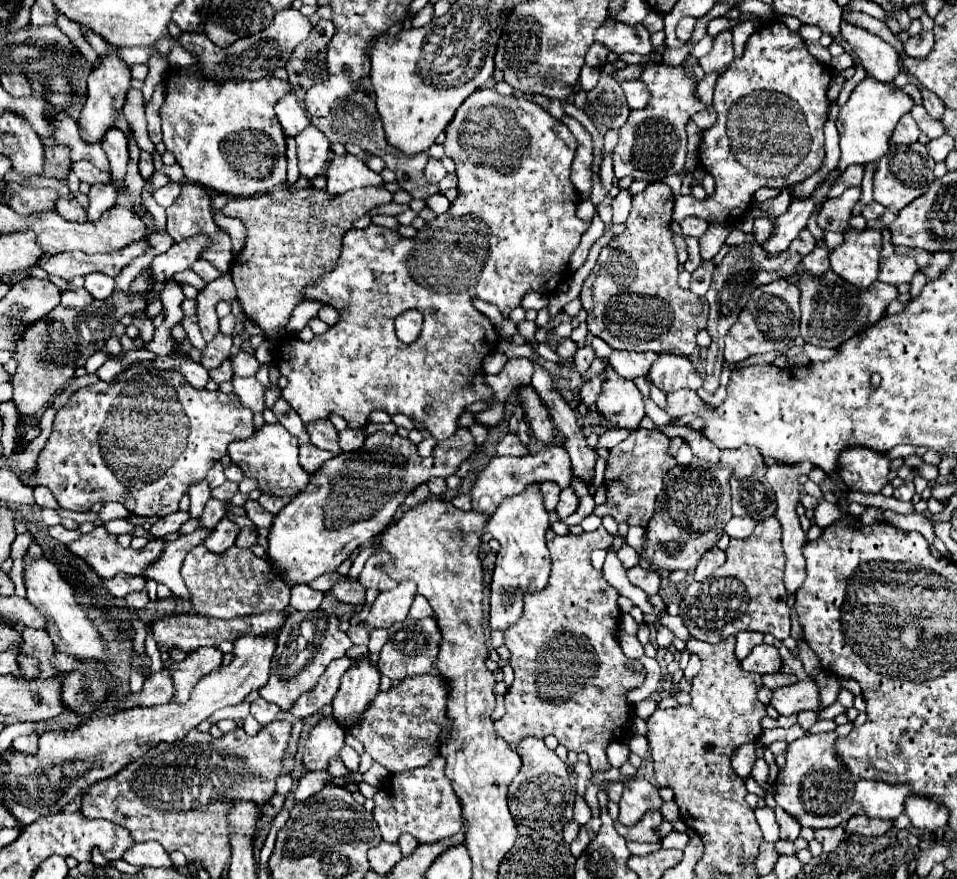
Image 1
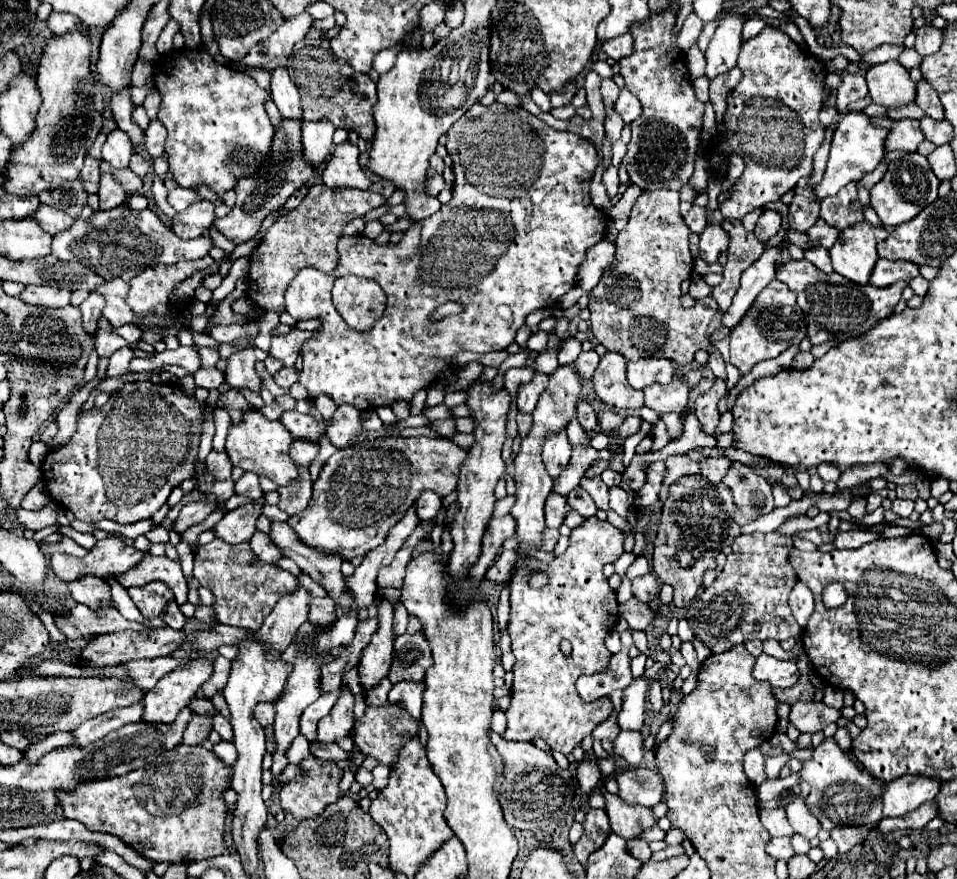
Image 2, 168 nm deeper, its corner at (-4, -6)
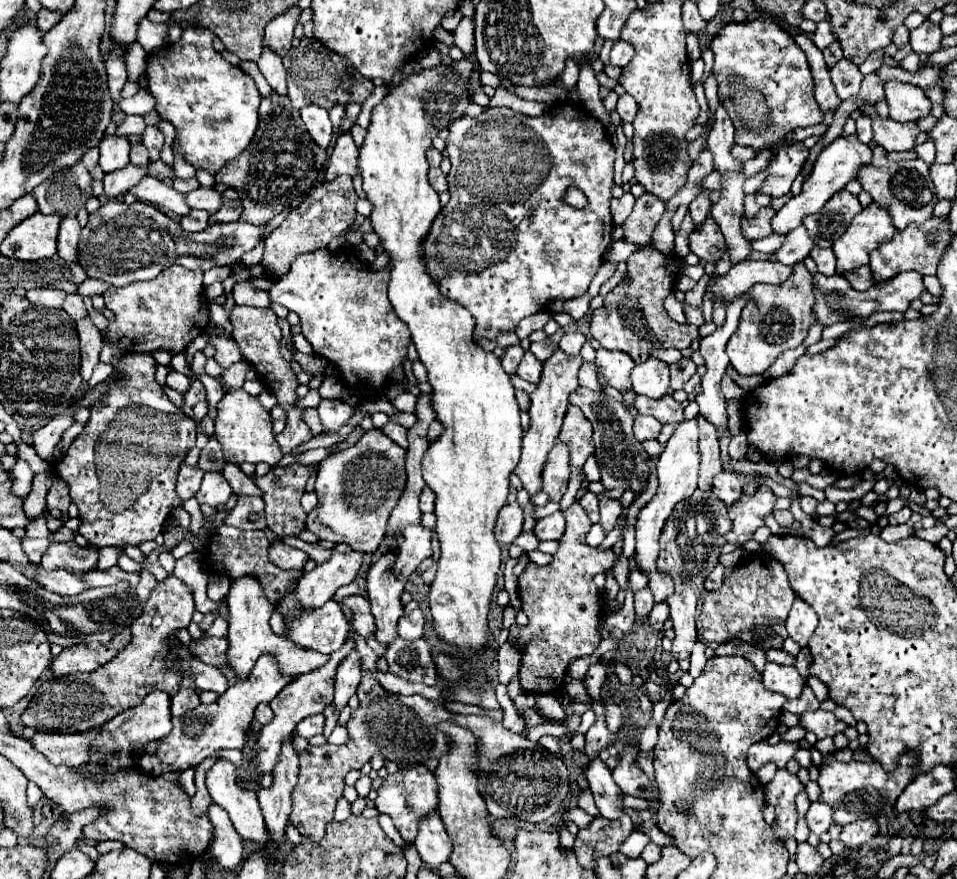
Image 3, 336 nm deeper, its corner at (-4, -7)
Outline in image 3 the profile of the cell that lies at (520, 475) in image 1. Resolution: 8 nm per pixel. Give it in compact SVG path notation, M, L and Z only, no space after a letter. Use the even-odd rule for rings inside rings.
M638 416L636 422L634 422L634 434L636 434L636 438L640 442L644 442L644 440L656 440L660 432L662 432L662 424L656 422L654 418Z

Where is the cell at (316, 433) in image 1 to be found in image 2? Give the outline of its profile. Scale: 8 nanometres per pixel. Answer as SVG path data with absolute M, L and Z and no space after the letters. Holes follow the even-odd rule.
M284 411L280 421L292 433L294 439L302 439L310 443L318 443L326 431L326 425L322 421L316 421L312 415L302 415L298 411Z

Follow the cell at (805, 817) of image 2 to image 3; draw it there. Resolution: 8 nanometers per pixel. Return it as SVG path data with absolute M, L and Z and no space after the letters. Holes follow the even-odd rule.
M812 802L810 810L806 812L806 822L808 822L810 832L814 832L814 834L828 832L828 828L834 824L832 814L834 814L834 810L832 810L830 804L826 804L826 802Z

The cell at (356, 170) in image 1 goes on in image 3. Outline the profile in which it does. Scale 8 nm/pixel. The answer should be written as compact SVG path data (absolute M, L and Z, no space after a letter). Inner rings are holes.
M342 132L334 144L334 152L330 156L330 166L326 168L326 180L332 180L340 174L358 176L358 146L352 140L350 132Z

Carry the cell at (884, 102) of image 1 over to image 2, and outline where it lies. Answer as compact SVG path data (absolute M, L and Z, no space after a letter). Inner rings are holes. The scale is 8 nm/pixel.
M850 111L842 117L842 121L838 123L836 131L834 131L834 139L832 139L832 149L830 149L830 159L828 159L828 167L824 173L824 179L820 185L814 187L816 197L824 199L828 195L836 195L836 191L840 191L844 185L848 185L850 181L860 181L866 173L874 171L880 163L880 159L884 157L886 149L884 149L884 141L888 137L888 129L884 127L876 127L872 123L872 117L866 115L864 111Z

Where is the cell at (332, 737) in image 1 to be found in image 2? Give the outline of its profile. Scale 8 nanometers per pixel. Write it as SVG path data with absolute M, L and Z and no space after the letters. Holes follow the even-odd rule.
M344 687L344 693L340 695L338 703L334 705L332 713L328 713L320 723L316 731L316 739L320 743L336 743L342 737L348 737L354 725L354 695Z

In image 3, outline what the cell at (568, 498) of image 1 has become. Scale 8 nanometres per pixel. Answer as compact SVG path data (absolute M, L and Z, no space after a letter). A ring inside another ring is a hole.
M584 492L582 496L580 496L580 504L582 504L582 508L588 512L588 516L590 516L590 522L592 524L596 524L598 522L598 496L596 494L590 494L590 492Z

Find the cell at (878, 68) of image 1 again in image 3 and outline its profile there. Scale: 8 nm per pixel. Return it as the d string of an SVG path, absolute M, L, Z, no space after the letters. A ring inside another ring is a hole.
M886 82L886 100L890 106L890 118L896 122L918 122L920 118L930 116L932 102L926 94L914 84Z

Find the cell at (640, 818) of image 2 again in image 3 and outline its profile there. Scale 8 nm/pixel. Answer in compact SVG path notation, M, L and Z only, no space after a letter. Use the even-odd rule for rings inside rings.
M594 758L592 762L588 762L582 768L582 774L588 780L588 788L592 790L594 798L596 798L596 806L598 806L600 814L610 820L620 818L624 814L622 812L624 806L622 806L622 798L620 798L622 790L618 790L608 766L600 758Z

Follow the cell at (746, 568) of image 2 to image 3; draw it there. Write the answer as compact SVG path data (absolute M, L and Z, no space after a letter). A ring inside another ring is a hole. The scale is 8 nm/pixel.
M764 552L750 554L738 564L734 574L724 580L718 590L708 592L708 596L704 598L702 610L696 618L698 638L700 642L710 646L738 638L742 642L760 646L762 650L780 650L784 640L788 638L786 616L794 600L796 594L792 594L792 588L788 586L784 568Z

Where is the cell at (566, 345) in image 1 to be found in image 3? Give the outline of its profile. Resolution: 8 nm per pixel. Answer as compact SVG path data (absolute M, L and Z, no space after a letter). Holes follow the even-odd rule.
M576 330L576 332L566 332L564 336L562 336L562 340L560 340L560 350L564 350L566 354L578 354L580 352L580 348L584 346L584 342L586 342L586 336L584 336L584 332L580 332L580 330Z

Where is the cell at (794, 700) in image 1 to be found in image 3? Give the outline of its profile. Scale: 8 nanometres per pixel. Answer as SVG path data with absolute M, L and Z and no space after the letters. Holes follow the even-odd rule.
M816 710L812 714L804 714L800 718L800 724L808 732L814 732L818 736L818 740L822 740L822 738L834 738L838 732L844 732L848 728L846 722L838 720L832 712L824 712L824 710Z

